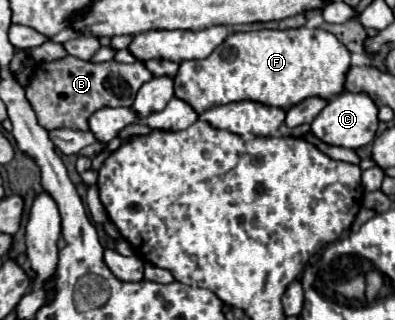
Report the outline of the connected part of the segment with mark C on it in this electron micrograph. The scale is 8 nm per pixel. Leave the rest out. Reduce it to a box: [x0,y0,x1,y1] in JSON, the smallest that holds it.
[312,92,378,150]

